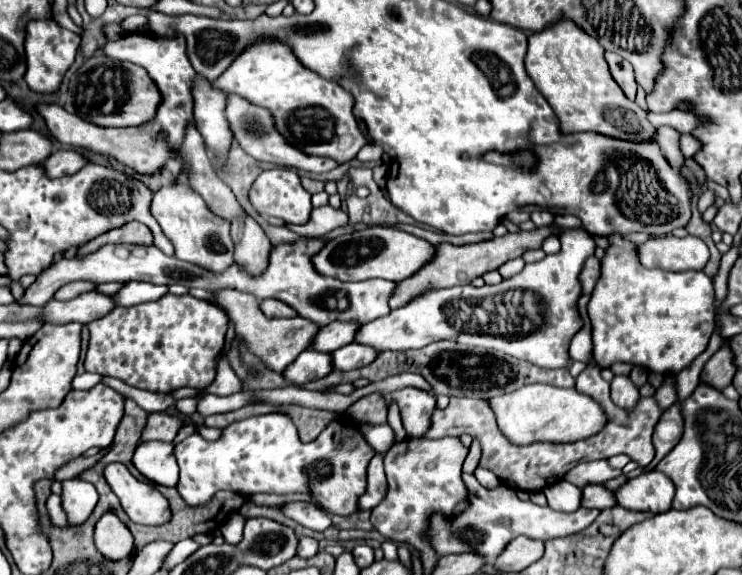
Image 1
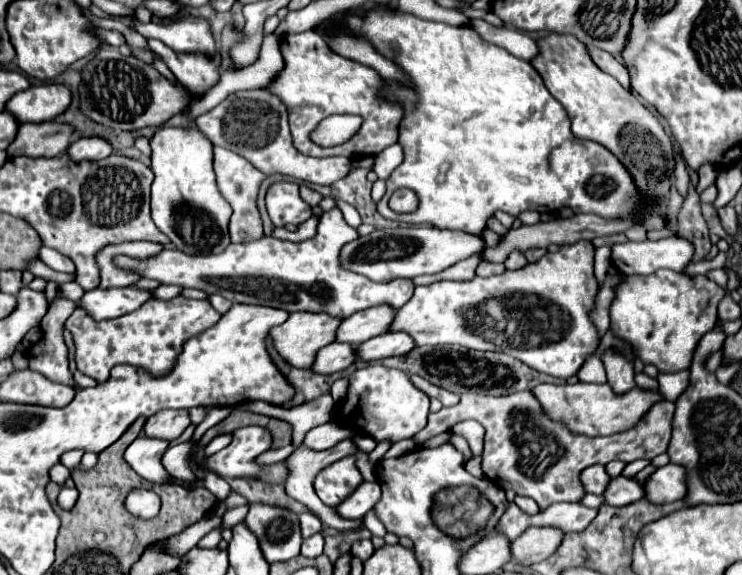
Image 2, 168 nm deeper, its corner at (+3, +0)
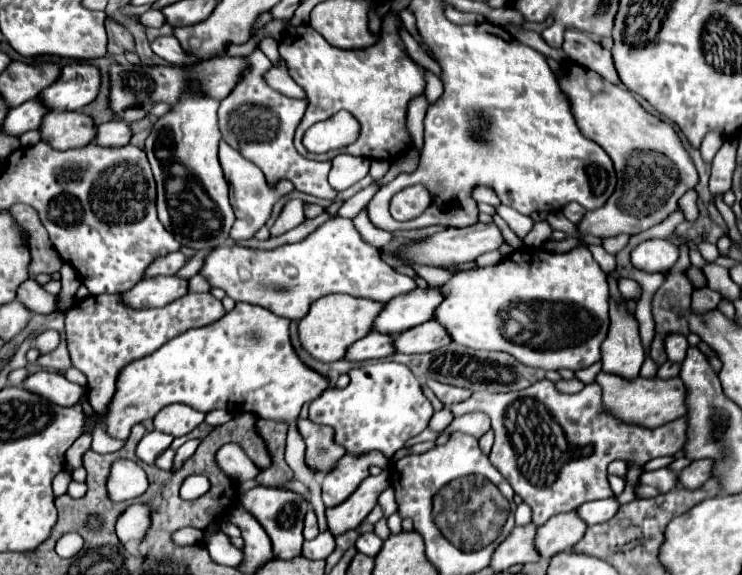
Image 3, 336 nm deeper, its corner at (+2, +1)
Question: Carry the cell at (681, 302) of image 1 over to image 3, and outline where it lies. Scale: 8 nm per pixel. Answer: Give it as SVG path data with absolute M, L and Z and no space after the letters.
M671 332L671 334L665 336L665 354L667 354L667 360L681 364L683 358L685 358L687 348L689 348L689 342L687 342L687 338L683 334Z

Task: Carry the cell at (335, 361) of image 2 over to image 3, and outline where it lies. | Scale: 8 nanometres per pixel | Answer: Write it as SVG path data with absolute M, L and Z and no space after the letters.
M369 332L365 338L357 340L355 344L347 346L343 360L349 362L361 362L361 360L373 360L373 358L383 358L389 356L391 352L391 336Z

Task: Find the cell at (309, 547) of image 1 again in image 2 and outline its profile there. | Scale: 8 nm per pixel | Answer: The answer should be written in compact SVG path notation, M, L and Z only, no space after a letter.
M320 533L304 539L304 543L302 543L304 557L318 557L318 555L322 555L322 551L324 551L324 537Z

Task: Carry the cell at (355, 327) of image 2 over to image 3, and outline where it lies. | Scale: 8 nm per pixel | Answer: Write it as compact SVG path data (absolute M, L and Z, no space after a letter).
M417 288L417 292L395 296L383 304L383 310L373 320L373 332L395 336L405 328L423 324L431 320L435 306L439 306L439 300L443 300L439 288Z

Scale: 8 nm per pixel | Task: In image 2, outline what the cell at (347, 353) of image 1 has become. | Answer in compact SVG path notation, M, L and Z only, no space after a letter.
M384 333L378 337L372 337L370 341L362 343L358 347L358 357L362 361L378 361L394 355L406 355L414 345L414 339L408 333Z

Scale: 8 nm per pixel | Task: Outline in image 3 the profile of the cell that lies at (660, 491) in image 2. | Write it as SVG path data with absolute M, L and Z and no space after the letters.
M695 460L677 474L679 486L687 490L695 490L703 486L709 478L711 478L711 460Z

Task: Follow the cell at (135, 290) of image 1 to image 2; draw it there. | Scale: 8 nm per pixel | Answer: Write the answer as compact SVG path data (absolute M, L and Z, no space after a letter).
M160 285L158 289L154 289L154 297L158 299L172 299L178 297L182 293L180 285Z

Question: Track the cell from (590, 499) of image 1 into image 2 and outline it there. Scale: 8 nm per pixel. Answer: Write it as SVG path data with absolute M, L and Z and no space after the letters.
M616 477L610 481L604 497L608 505L616 505L616 507L640 501L644 499L644 483L632 477Z

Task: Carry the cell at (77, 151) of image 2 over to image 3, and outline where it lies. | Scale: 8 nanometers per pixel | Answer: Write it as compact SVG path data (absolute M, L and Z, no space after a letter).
M111 120L101 126L97 126L97 134L93 144L113 148L113 146L125 146L131 138L131 130L123 120Z

